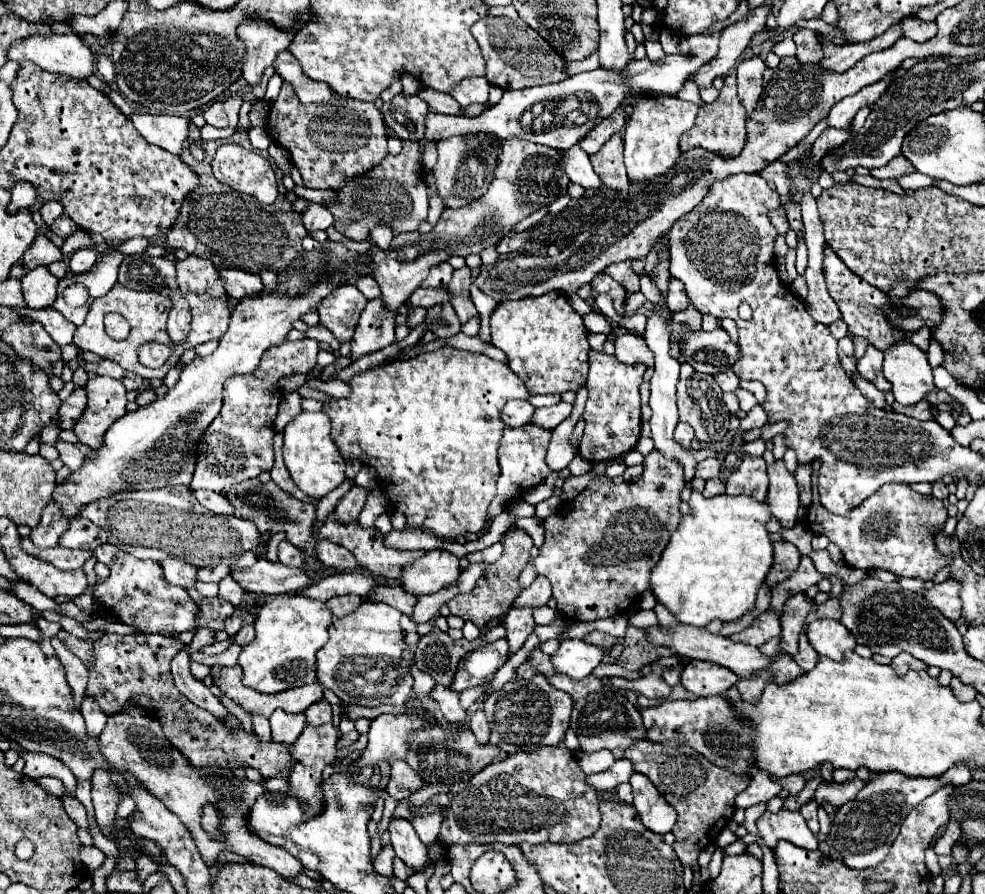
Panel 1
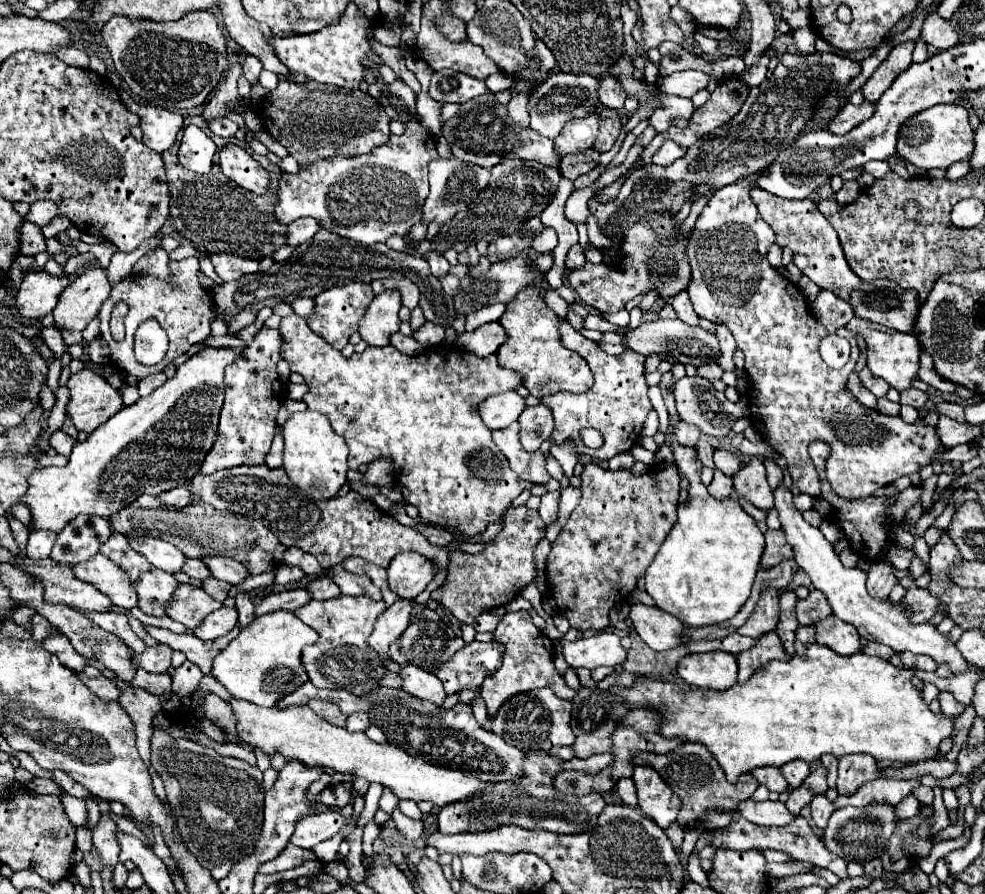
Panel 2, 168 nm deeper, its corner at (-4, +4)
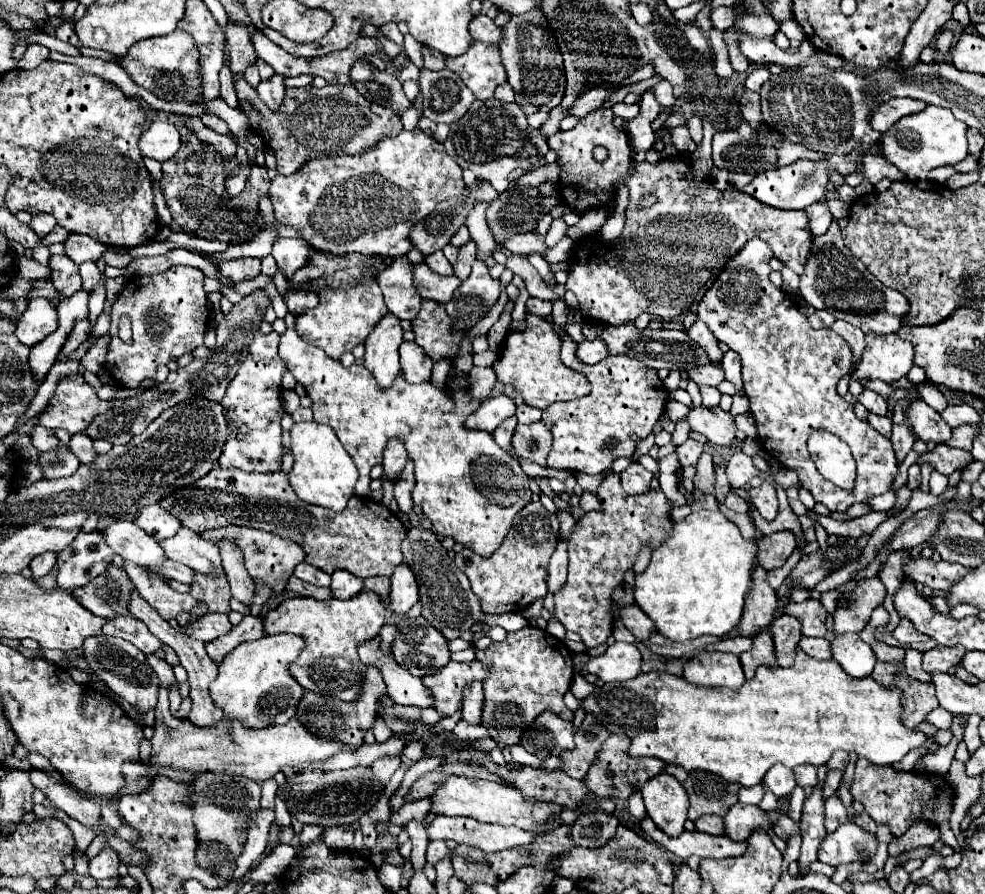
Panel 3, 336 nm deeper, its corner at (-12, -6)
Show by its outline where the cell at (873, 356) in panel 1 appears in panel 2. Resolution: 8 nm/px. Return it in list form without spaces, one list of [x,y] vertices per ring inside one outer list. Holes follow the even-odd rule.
[[[869,367],[861,369],[861,371],[859,371],[859,377],[861,377],[861,383],[863,383],[875,397],[885,397],[885,395],[887,395],[889,383],[885,383],[883,379],[877,379],[875,375],[869,375]]]

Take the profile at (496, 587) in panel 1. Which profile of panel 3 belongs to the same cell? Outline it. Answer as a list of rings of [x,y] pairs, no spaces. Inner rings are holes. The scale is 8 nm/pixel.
[[[539,501],[527,503],[503,539],[501,547],[491,557],[481,557],[469,549],[463,549],[455,555],[455,565],[469,577],[471,591],[479,597],[483,613],[523,613],[537,599],[547,595],[545,575],[549,557],[559,543],[559,519],[555,513],[549,513]]]

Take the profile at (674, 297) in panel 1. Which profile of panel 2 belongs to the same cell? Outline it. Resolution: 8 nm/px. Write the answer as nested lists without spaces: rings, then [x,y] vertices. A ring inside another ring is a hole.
[[[679,291],[677,295],[673,295],[671,305],[673,305],[677,317],[679,317],[683,323],[687,323],[687,325],[697,325],[697,313],[693,311],[693,305],[689,303],[687,291]]]

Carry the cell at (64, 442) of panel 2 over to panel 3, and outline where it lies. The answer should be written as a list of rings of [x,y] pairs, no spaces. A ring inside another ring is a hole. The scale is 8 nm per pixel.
[[[35,425],[29,433],[31,443],[37,451],[49,451],[49,449],[57,449],[61,445],[61,441],[55,437],[55,433],[51,429],[45,429],[41,425]]]

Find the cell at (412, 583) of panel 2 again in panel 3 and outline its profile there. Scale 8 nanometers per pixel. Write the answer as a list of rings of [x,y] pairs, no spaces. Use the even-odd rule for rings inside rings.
[[[401,563],[401,565],[397,565],[397,569],[391,575],[389,607],[395,613],[407,613],[417,601],[419,601],[417,579],[409,571],[409,567],[405,563]]]

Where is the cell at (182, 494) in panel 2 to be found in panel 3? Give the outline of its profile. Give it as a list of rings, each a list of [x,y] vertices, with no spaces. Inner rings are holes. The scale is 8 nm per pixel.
[[[151,505],[151,507],[141,509],[141,513],[137,513],[133,523],[137,527],[141,527],[143,531],[147,531],[149,535],[161,535],[161,539],[173,537],[177,533],[177,529],[181,527],[173,519],[173,515],[171,513],[167,515],[167,511],[161,509],[159,505]]]

